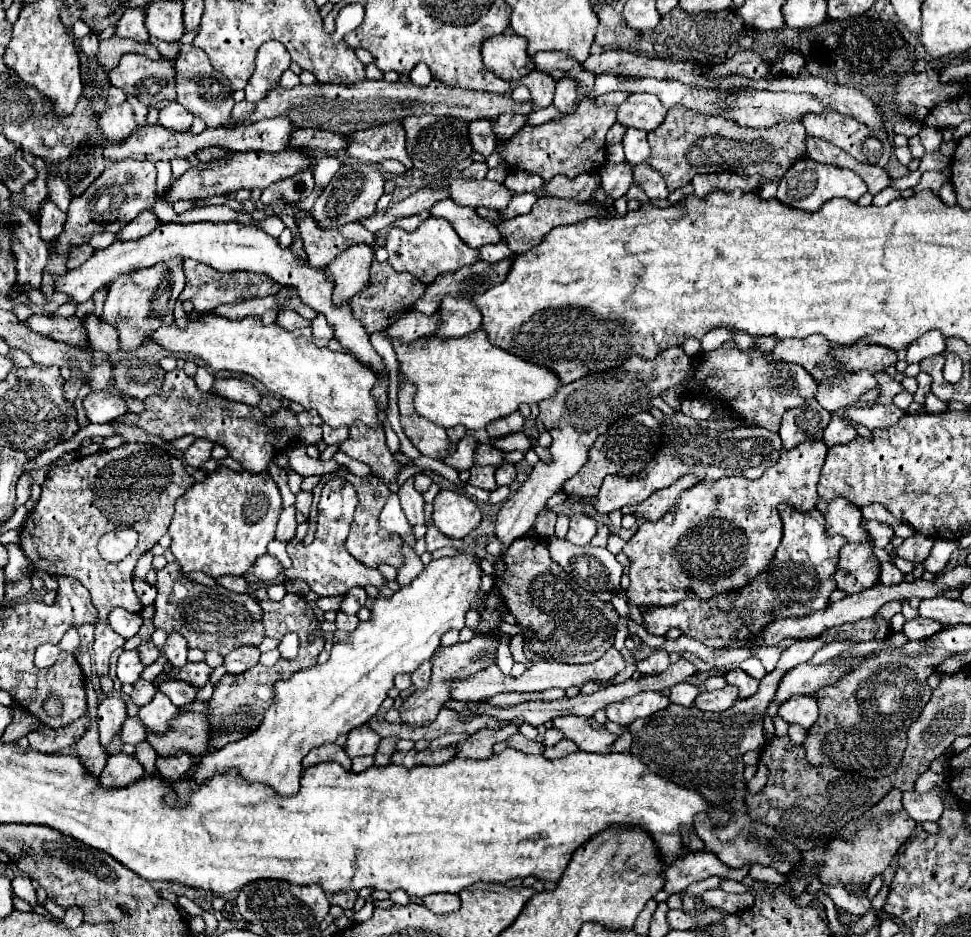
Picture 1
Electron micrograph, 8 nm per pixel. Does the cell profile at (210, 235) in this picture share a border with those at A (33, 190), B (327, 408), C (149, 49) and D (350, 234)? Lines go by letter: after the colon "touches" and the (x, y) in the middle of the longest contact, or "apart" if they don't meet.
A: apart
B: touches (371, 371)
C: apart
D: touches (312, 265)

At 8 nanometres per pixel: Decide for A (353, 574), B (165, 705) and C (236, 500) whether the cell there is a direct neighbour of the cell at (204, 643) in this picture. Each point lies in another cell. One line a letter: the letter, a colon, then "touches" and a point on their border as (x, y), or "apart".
A: apart
B: apart
C: touches (180, 568)

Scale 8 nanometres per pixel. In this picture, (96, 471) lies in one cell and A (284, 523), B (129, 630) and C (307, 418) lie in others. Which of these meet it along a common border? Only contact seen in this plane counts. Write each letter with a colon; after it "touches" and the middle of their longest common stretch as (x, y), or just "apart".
A: apart
B: touches (112, 627)
C: apart

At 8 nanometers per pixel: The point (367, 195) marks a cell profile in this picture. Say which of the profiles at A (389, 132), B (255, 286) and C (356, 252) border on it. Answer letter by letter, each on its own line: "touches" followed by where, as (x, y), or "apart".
A: touches (365, 162)
B: apart
C: apart

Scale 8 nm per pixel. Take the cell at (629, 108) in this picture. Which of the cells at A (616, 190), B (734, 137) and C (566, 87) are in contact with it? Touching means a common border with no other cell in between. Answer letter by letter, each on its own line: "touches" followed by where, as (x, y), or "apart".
A: apart
B: touches (661, 122)
C: apart

